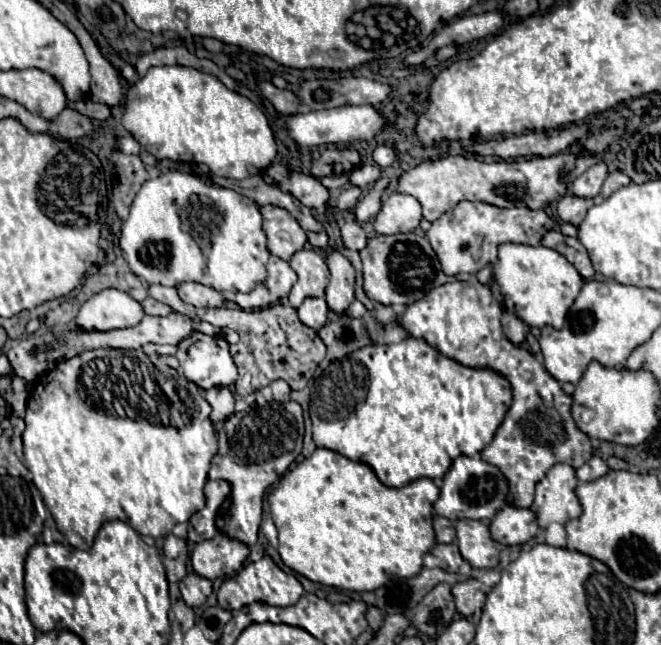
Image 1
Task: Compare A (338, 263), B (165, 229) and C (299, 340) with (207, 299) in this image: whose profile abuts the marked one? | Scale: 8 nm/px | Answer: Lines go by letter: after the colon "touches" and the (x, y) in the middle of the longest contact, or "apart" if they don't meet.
A: apart
B: touches (201, 284)
C: touches (194, 305)

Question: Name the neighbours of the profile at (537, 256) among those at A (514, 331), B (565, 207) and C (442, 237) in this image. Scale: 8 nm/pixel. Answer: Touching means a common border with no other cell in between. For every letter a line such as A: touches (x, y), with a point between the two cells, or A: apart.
A: touches (516, 315)
B: apart
C: touches (514, 242)

